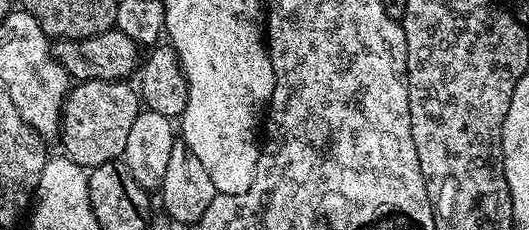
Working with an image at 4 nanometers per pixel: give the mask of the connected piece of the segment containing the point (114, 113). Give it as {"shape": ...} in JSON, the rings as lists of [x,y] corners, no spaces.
{"shape":[[[130,81],[75,82],[63,101],[62,153],[84,168],[120,161],[125,152],[125,143],[129,141],[129,131],[133,129],[133,120],[137,120],[140,109],[138,89]]]}

